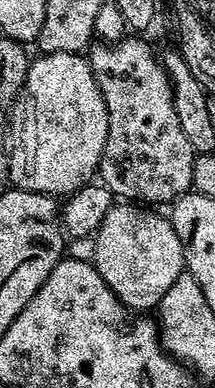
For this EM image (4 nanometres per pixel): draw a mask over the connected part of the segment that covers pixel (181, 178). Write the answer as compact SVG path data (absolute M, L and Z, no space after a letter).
M128 35L122 41L96 43L86 53L94 71L94 79L102 91L108 116L106 147L100 160L98 177L112 192L113 198L160 207L163 201L171 203L192 189L194 159L197 153L190 147L190 142L186 140L186 135L178 124L178 111L174 111L173 82L158 57L152 54L151 47L140 37L143 36Z

